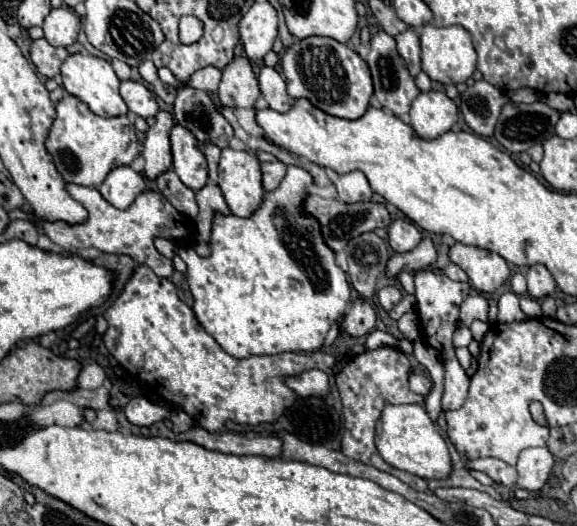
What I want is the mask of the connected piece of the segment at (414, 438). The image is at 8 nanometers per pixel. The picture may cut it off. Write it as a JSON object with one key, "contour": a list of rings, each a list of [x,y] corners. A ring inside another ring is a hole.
{"contour":[[[387,405],[381,413],[381,427],[383,431],[375,441],[381,457],[389,465],[423,479],[447,479],[451,475],[451,453],[447,443],[421,405]]]}

